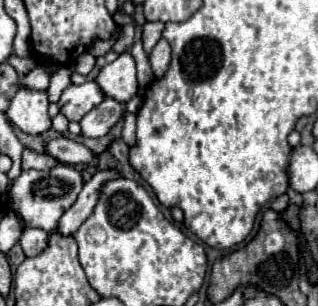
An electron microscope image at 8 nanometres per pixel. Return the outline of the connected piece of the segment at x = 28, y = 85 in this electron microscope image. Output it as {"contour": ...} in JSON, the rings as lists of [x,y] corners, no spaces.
{"contour":[[[36,66],[28,74],[24,74],[18,84],[26,90],[48,90],[48,72],[42,66]]]}

